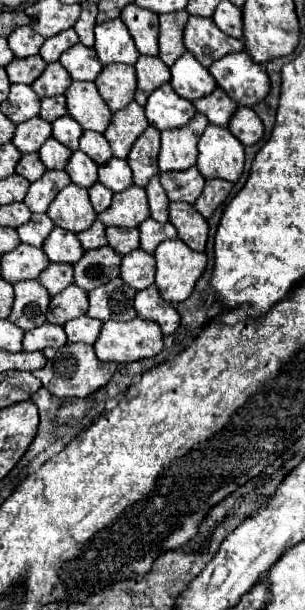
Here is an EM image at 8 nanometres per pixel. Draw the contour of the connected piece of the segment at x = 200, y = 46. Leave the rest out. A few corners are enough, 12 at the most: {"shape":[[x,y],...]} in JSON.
{"shape":[[189,16],[185,46],[205,68],[243,50],[209,18]]}

